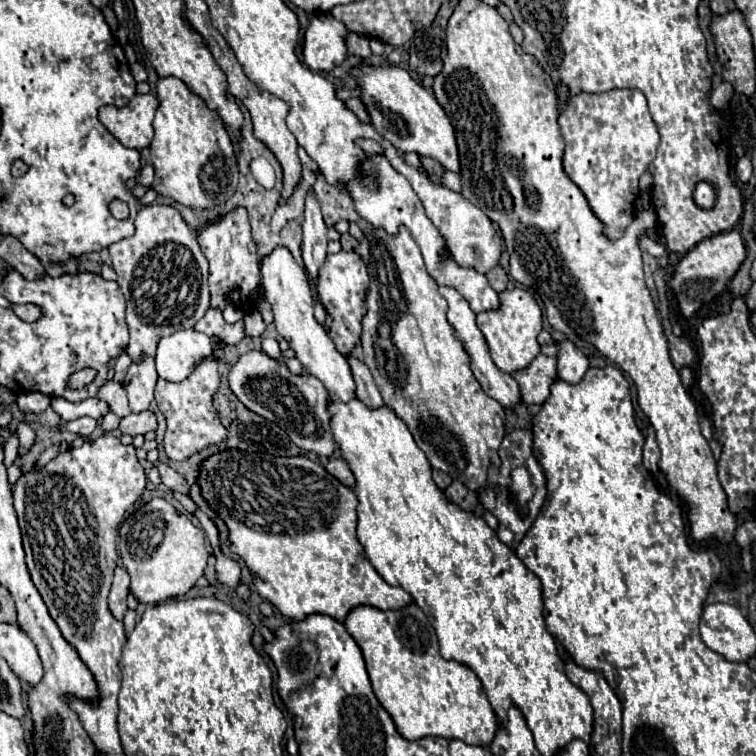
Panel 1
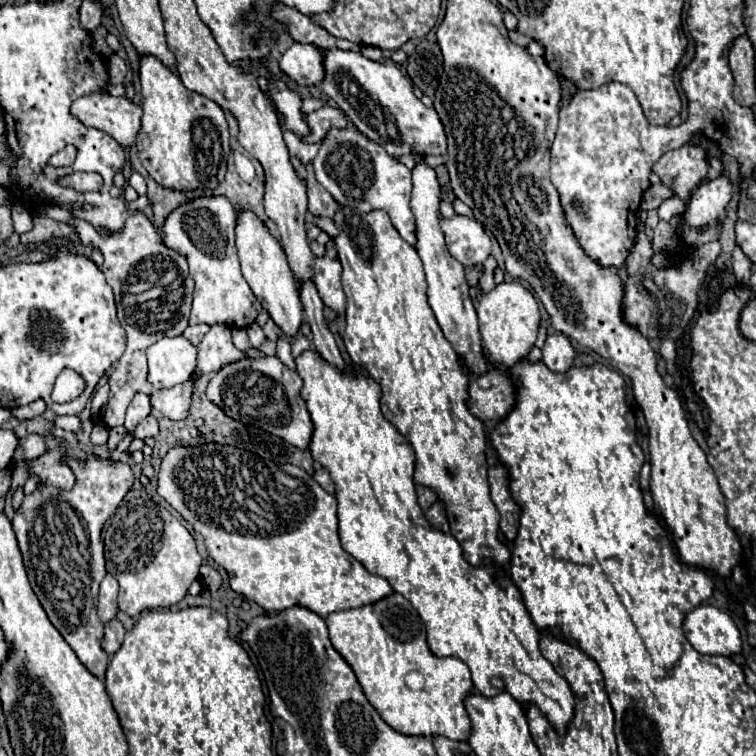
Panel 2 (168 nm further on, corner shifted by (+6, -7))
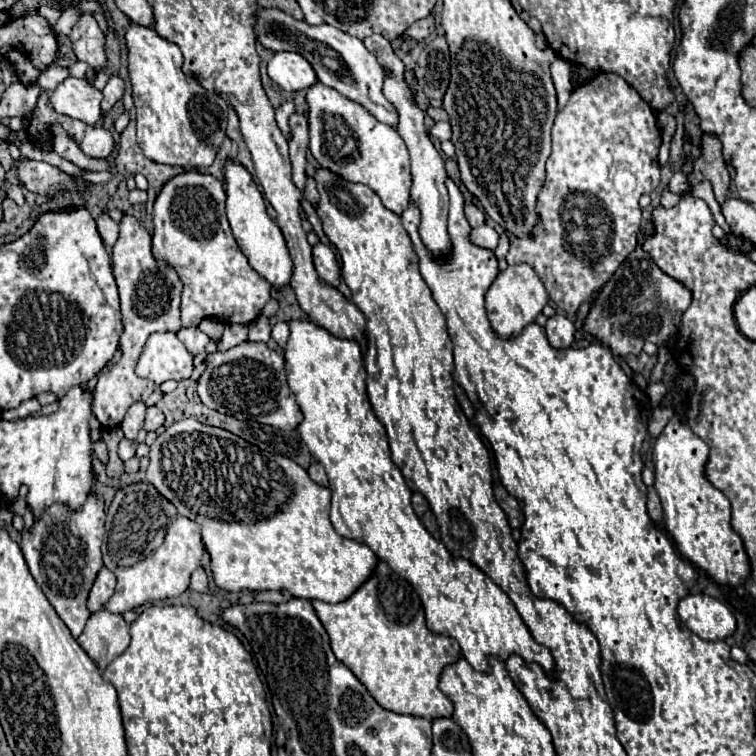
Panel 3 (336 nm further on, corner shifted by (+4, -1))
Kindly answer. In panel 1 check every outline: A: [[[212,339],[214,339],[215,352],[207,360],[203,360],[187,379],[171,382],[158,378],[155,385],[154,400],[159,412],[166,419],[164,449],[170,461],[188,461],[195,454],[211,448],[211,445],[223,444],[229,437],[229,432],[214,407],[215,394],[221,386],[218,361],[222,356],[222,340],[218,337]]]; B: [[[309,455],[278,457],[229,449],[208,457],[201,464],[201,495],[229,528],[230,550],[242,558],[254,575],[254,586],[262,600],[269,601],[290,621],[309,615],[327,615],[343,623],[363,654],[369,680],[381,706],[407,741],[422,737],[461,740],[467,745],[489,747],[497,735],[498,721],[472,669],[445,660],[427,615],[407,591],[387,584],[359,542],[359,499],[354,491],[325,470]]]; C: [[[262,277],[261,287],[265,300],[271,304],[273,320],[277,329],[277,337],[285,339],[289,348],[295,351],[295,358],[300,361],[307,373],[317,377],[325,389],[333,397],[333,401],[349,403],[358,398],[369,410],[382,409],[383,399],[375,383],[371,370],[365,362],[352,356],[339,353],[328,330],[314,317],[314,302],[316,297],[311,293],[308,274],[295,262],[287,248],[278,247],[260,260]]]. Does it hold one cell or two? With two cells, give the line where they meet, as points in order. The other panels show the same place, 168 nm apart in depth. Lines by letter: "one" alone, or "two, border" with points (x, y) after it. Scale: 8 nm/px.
A: one
B: two, border (412, 603), (386, 610), (361, 604), (356, 606), (343, 622)
C: two, border (348, 356), (348, 363), (356, 384), (357, 397)

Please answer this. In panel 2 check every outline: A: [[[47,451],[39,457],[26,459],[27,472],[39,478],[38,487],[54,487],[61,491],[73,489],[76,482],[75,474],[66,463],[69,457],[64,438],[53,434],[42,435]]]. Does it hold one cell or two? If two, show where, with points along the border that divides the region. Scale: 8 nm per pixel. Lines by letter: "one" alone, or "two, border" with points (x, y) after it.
A: one

